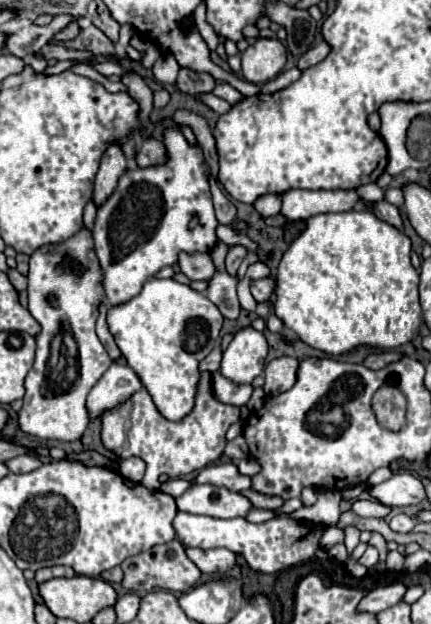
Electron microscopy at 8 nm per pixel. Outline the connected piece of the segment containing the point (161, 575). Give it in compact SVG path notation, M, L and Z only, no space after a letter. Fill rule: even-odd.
M179 540L161 544L161 546L153 546L147 552L131 556L121 564L121 568L125 572L121 586L125 590L139 594L139 596L143 596L143 592L153 592L157 588L159 590L171 590L171 592L187 592L197 584L197 580L201 576L201 570L187 558Z

